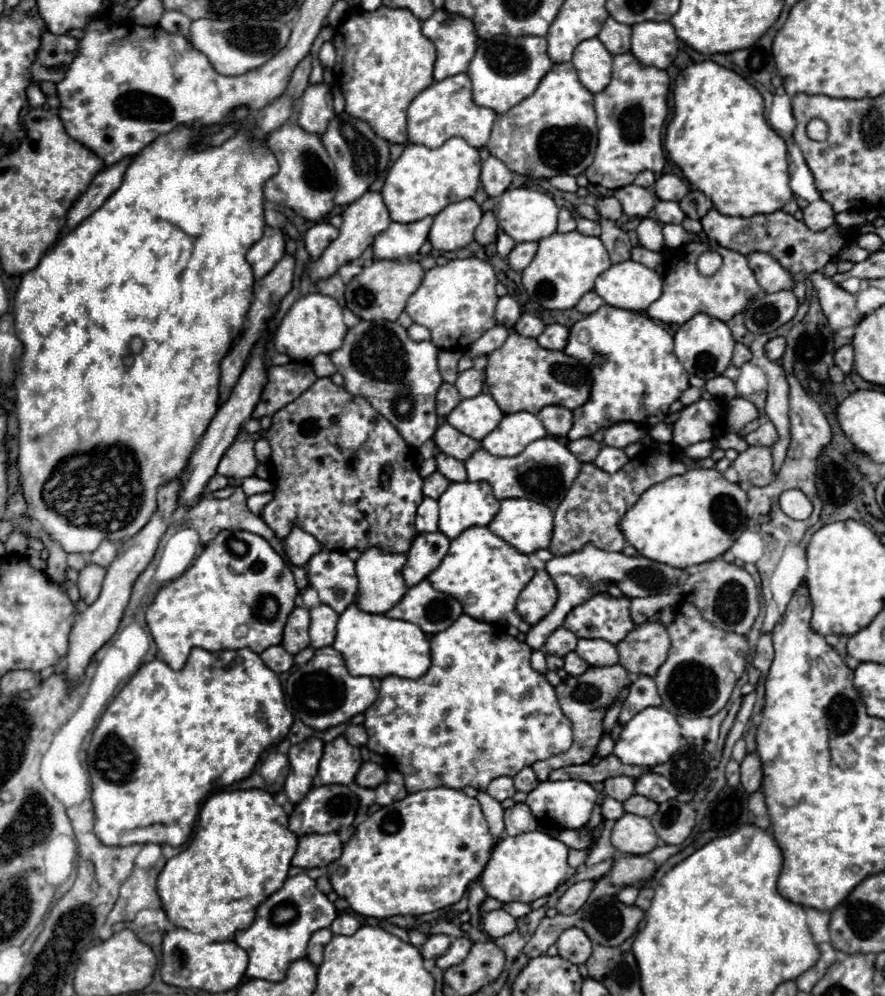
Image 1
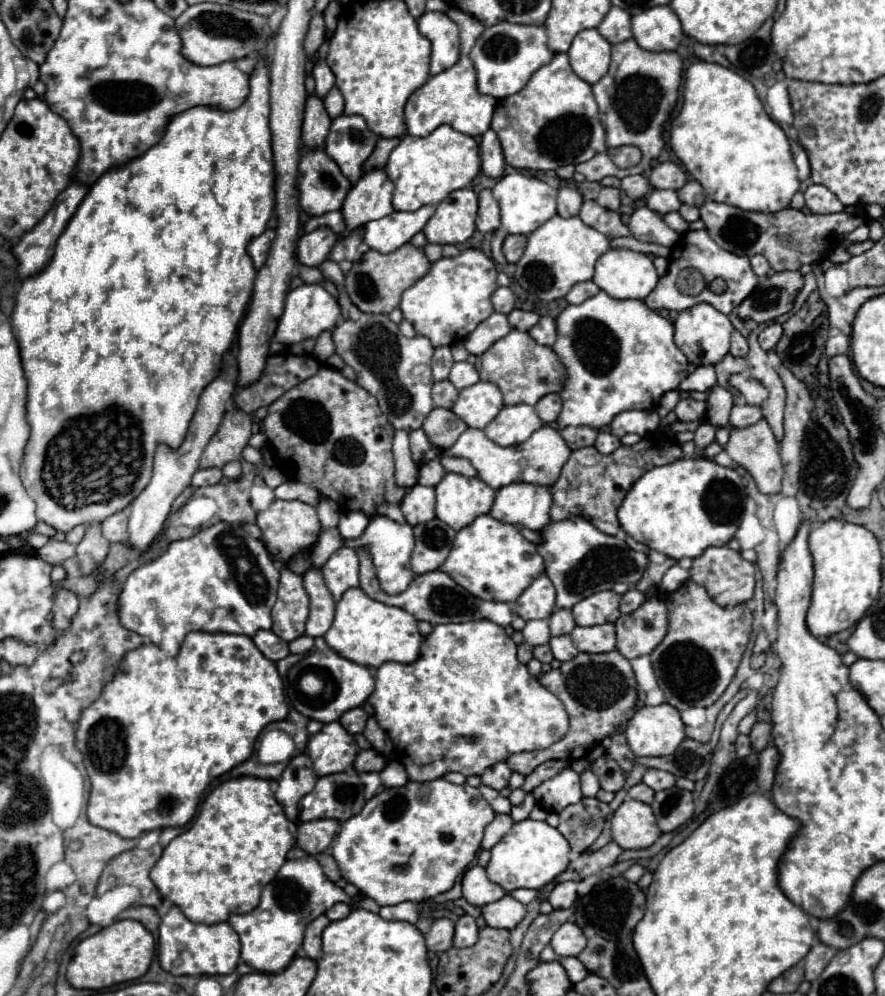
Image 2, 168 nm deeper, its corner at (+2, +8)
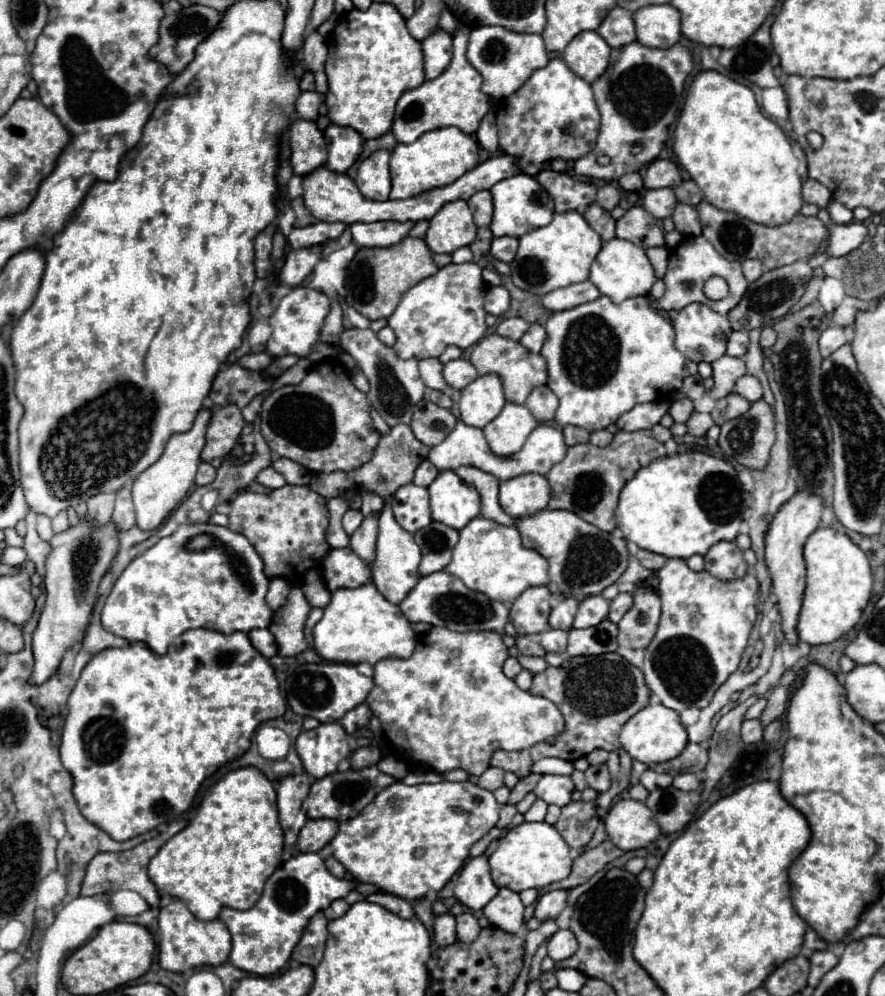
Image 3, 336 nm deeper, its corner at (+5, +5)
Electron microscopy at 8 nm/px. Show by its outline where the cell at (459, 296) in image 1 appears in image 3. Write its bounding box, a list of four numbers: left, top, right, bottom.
[389,262,487,358]

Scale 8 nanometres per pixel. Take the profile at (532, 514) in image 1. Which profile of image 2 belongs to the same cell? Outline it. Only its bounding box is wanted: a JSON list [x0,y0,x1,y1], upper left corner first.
[490,483,552,531]

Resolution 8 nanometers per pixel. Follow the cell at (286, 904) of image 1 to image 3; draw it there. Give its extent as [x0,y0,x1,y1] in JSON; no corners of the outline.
[219,852,355,976]

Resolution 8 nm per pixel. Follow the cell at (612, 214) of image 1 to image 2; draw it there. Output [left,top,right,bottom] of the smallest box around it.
[596,187,620,211]

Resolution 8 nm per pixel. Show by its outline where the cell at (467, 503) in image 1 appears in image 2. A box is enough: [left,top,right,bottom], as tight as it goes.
[436,473,496,531]

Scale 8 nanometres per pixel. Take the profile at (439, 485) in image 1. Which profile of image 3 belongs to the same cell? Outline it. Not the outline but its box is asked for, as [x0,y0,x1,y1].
[413,460,439,486]

